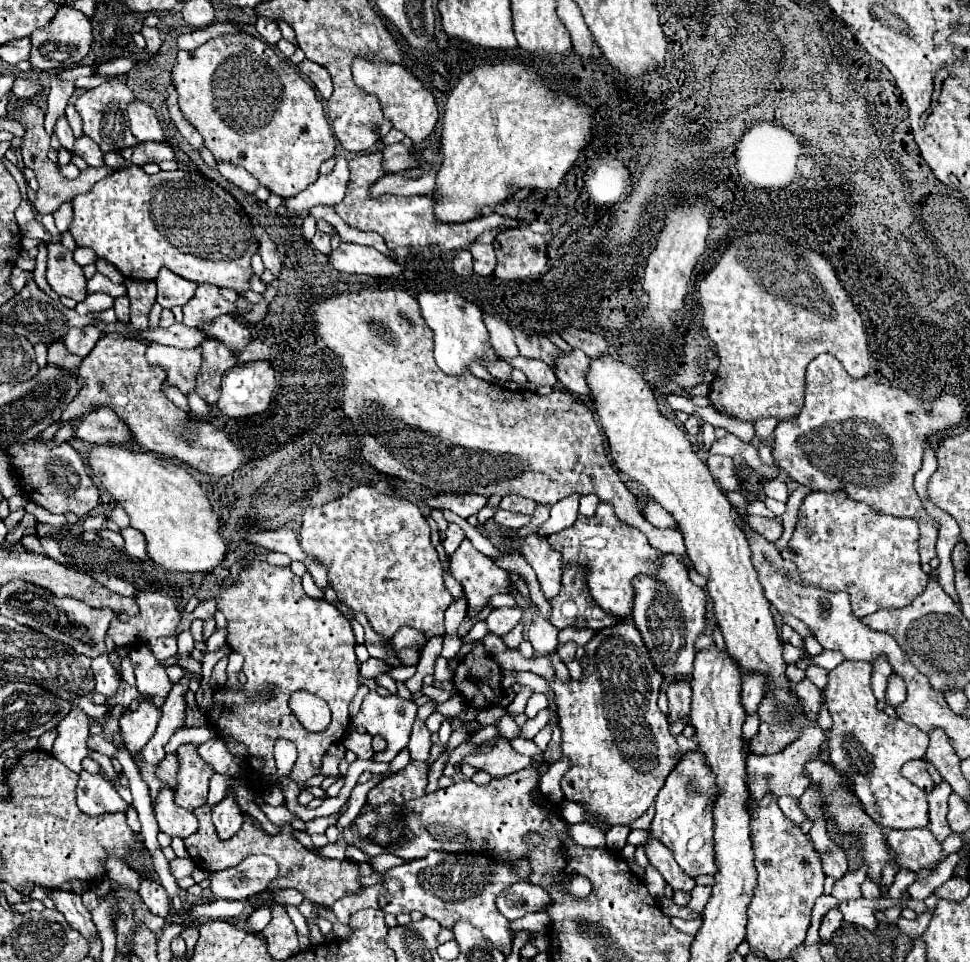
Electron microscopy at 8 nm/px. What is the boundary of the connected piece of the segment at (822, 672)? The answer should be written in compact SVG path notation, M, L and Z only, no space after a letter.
M808 663L808 667L806 667L806 677L808 677L814 685L818 685L820 689L824 689L824 685L826 685L826 675L828 675L826 669L816 667L814 663Z

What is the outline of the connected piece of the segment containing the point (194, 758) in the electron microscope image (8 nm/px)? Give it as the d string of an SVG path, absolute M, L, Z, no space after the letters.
M182 745L178 751L178 785L174 789L174 801L192 811L206 803L208 781L214 775L214 769L200 759L196 745Z

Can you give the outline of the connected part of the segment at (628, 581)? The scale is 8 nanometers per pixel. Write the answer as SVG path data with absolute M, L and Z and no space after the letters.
M600 503L598 511L594 517L584 517L578 515L576 523L560 533L548 535L548 543L552 549L556 549L562 555L562 569L570 563L580 563L584 567L584 577L586 577L586 587L590 589L594 601L598 607L604 611L612 613L618 617L618 623L626 623L632 615L632 605L634 605L634 577L638 575L648 575L656 577L660 563L656 559L662 559L662 551L654 551L650 547L648 539L644 533L638 529L626 525L614 515L612 505Z

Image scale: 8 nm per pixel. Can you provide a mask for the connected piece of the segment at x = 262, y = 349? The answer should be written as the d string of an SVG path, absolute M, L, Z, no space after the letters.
M252 341L244 351L238 353L238 359L242 363L250 363L250 361L272 361L272 349L264 341Z

